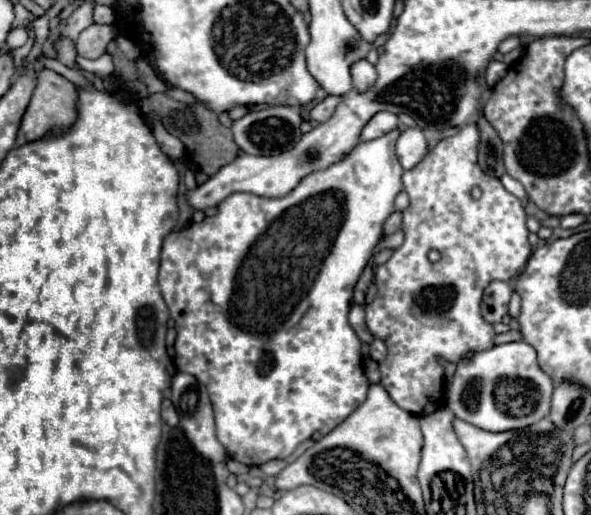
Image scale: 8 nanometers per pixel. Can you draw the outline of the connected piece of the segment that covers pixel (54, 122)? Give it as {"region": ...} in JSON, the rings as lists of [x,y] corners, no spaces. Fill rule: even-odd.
{"region":[[[43,68],[37,72],[37,86],[35,92],[31,96],[31,102],[23,114],[21,126],[19,126],[19,134],[17,134],[17,146],[23,146],[27,142],[39,140],[49,132],[63,132],[65,128],[69,128],[75,122],[75,98],[77,98],[77,88],[75,84],[71,84],[69,80],[65,80],[61,74]]]}

